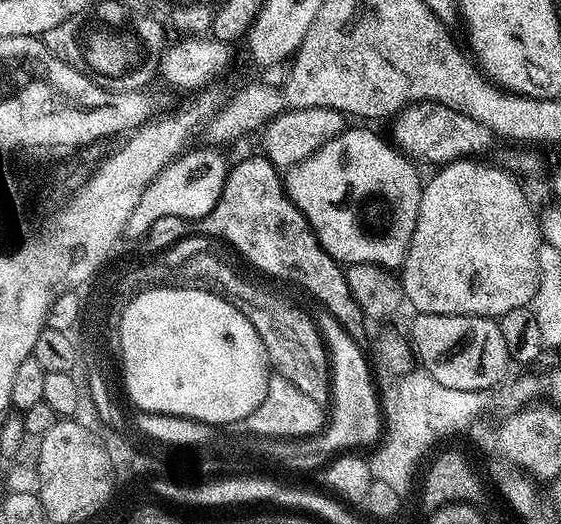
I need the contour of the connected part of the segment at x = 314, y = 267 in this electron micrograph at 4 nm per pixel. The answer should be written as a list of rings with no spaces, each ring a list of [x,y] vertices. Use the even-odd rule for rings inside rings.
[[[259,154],[228,169],[219,200],[195,226],[201,233],[231,244],[240,257],[251,258],[273,274],[293,276],[311,290],[315,290],[321,280],[327,284],[331,268],[340,267],[320,245],[307,217],[288,197],[278,167]]]

